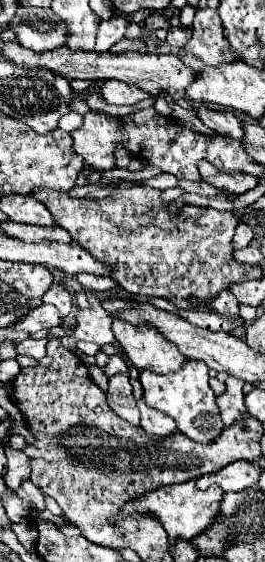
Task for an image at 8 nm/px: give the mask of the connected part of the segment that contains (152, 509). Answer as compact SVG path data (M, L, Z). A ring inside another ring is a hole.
M191 480L191 482L171 484L171 486L163 486L153 492L147 492L145 496L129 502L123 508L123 514L147 512L147 514L157 516L169 534L169 542L173 544L179 536L193 540L193 536L197 536L197 532L205 532L205 528L209 528L209 524L213 524L213 520L217 520L217 512L221 512L223 496L225 496L225 490L217 488L217 484L209 486L207 490L199 490L195 486L195 480Z

